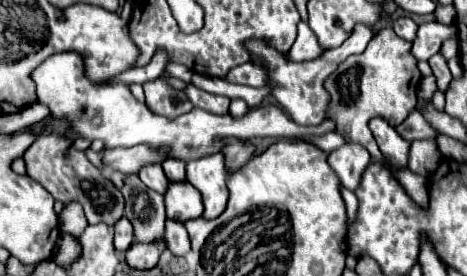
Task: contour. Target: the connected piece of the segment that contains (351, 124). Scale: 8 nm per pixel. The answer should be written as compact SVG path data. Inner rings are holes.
M384 28L378 34L374 34L374 38L368 42L368 46L362 54L354 54L350 58L346 58L346 62L342 62L334 70L334 74L330 74L330 78L326 78L326 82L324 82L326 92L330 92L330 106L326 112L326 120L332 120L336 124L334 132L344 136L346 144L364 146L370 152L372 162L384 164L396 176L396 180L404 186L404 190L410 194L410 198L414 198L414 202L424 206L428 202L426 200L428 198L428 194L426 194L428 178L416 176L416 174L408 172L406 168L394 170L392 166L388 166L368 128L368 122L372 118L388 118L390 126L398 126L414 110L416 88L422 80L422 74L418 70L417 60L412 56L410 48L412 48L412 42L398 38L392 28Z

